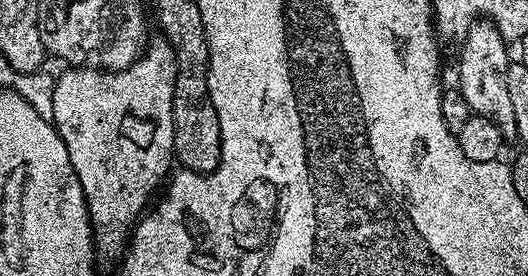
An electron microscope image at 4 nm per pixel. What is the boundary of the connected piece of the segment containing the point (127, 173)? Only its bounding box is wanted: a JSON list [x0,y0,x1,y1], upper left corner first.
[50,39,177,257]

